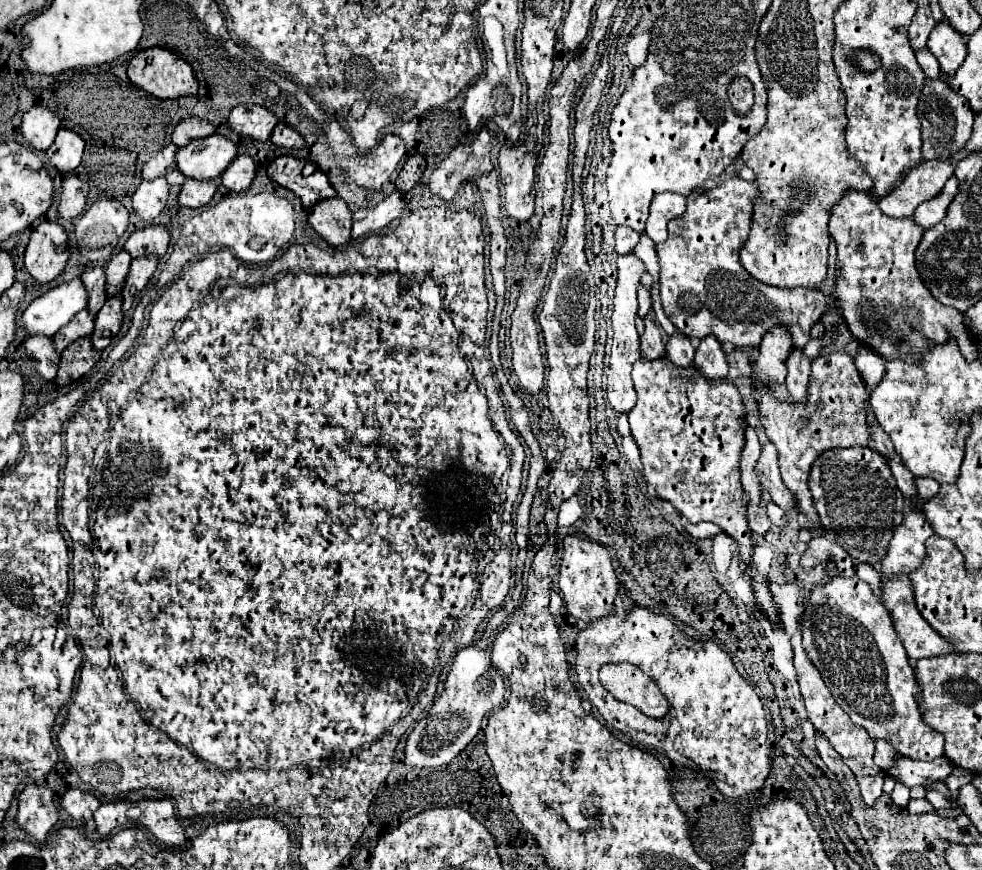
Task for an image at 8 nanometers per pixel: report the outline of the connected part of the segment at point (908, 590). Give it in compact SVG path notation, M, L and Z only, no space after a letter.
M897 576L893 580L883 580L883 592L881 592L881 602L889 608L891 618L895 622L895 630L909 654L909 658L913 660L921 660L921 658L931 658L931 656L941 656L941 654L949 654L953 652L953 646L939 636L927 622L925 618L921 618L915 600L913 600L913 584L909 582L907 576Z

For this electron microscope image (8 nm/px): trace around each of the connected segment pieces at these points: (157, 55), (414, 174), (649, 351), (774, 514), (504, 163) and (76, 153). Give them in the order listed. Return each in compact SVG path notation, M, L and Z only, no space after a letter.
M147 48L147 50L137 52L127 66L127 76L133 82L133 86L163 100L179 98L179 96L197 96L197 88L199 88L191 66L183 58L179 58L177 54L165 48Z
M415 154L415 156L411 156L407 162L405 162L405 166L401 168L401 172L399 172L399 176L397 176L397 190L401 190L401 192L409 192L417 182L419 182L419 178L423 176L423 172L425 172L425 168L427 168L427 162L425 162L425 158L421 156L421 154Z
M649 314L645 318L645 334L641 336L641 346L645 348L643 354L647 356L647 360L653 360L653 358L659 358L659 356L665 354L665 346L661 342L661 334L659 334L653 318L655 318L653 314Z
M773 500L765 504L765 512L767 512L773 526L783 526L785 524L785 512Z
M507 148L499 154L499 176L505 188L505 212L525 222L533 214L533 178L535 178L535 152L515 152Z
M61 128L57 132L55 142L47 150L47 158L61 174L69 174L81 164L83 148L85 148L85 142L81 140L81 136Z

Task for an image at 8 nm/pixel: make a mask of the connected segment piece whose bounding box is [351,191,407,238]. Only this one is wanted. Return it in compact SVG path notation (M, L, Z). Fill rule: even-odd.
M394 191L383 202L379 202L375 208L353 212L351 236L359 238L363 234L377 232L377 230L385 228L391 220L395 220L401 214L401 210L404 210L406 205L406 199L403 194L400 191Z

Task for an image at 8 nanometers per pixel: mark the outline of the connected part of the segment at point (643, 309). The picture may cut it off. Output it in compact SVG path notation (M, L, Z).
M639 286L637 296L639 296L639 316L641 316L641 318L645 318L645 316L647 316L647 312L651 309L651 292L649 292L647 288Z

